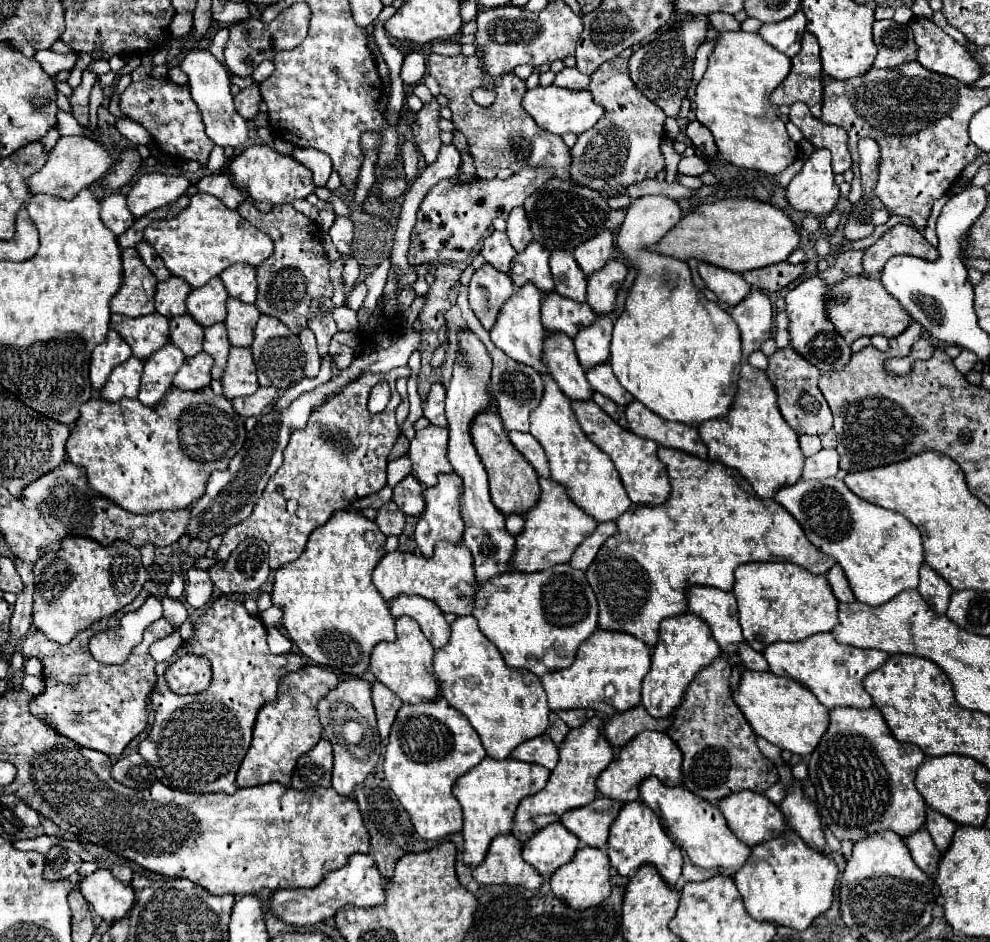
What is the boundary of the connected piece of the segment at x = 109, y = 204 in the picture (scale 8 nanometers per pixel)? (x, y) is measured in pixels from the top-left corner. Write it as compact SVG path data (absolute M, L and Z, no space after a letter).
M110 194L110 196L106 196L102 200L102 214L100 214L100 218L116 236L124 234L134 224L134 216L128 210L124 194Z

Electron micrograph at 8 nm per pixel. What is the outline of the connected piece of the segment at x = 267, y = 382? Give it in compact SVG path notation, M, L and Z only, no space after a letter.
M260 316L256 330L254 330L254 344L252 344L254 362L258 368L258 382L260 386L276 386L280 390L286 390L294 382L300 382L304 378L304 354L302 346L298 342L298 336L292 334L282 322L274 316Z

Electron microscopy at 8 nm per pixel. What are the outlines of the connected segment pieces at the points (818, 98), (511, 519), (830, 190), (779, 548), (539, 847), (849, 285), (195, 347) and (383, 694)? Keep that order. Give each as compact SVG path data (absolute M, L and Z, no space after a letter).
M804 32L802 50L792 58L792 70L786 80L770 94L774 106L792 106L794 102L804 102L810 112L820 118L822 110L822 66L820 50L814 34Z
M512 514L506 518L506 530L512 534L512 536L518 536L522 530L524 530L524 518L518 516L518 514Z
M816 150L802 166L802 170L786 186L786 196L792 208L826 216L834 210L840 190L834 182L830 166L830 152Z
M658 448L658 458L666 464L672 492L660 506L636 506L616 520L618 534L608 538L594 562L586 570L588 582L598 598L600 620L604 630L618 630L634 634L648 646L658 642L658 622L668 616L686 612L684 588L706 584L720 590L732 590L734 570L744 562L758 560L788 560L812 574L826 574L836 562L816 550L806 538L804 530L776 500L762 500L752 492L748 480L734 468L726 468L718 460L702 460L674 448Z
M554 822L542 830L538 830L522 850L522 858L534 866L544 878L550 878L568 858L578 850L580 840L566 830L560 822Z
M850 276L844 282L830 286L830 300L828 300L828 314L842 334L842 338L852 344L860 336L874 336L882 334L886 338L894 338L906 330L910 324L910 314L886 292L880 280L872 280L868 276Z
M190 314L184 316L174 316L170 320L170 342L178 346L184 356L196 356L202 352L202 342L204 342L204 328L198 326Z
M372 680L372 702L376 708L376 718L378 718L378 732L382 738L388 738L390 726L396 718L396 712L402 706L402 700L382 682Z

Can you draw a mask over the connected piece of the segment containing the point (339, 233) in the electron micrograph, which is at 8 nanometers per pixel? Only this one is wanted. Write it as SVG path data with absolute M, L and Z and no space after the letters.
M336 216L336 220L334 220L334 224L332 224L328 234L330 234L334 246L340 252L350 254L350 242L352 242L352 222L350 222L350 218Z

